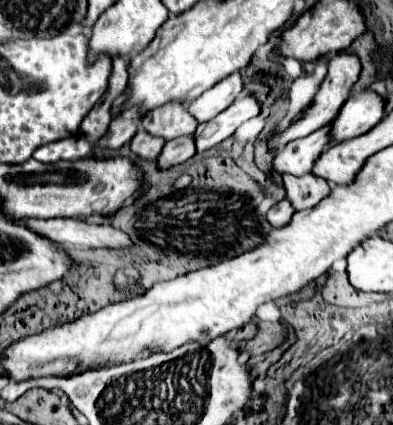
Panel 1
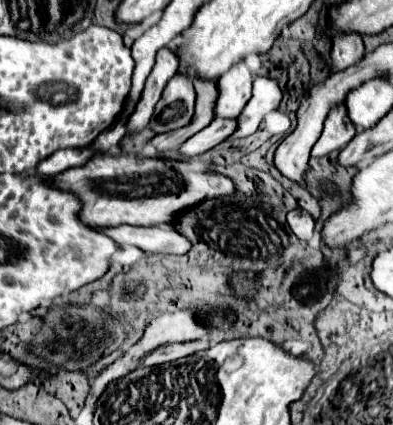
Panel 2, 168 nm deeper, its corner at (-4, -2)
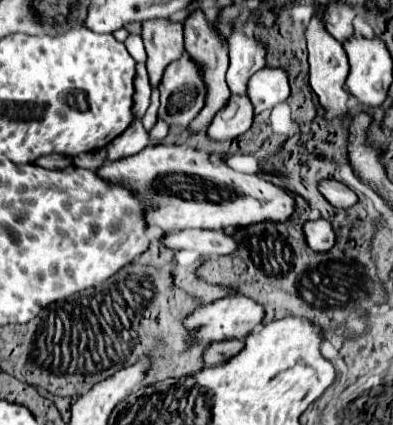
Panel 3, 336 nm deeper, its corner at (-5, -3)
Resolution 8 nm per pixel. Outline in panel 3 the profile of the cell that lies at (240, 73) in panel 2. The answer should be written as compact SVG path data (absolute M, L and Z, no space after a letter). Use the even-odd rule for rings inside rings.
M234 31L228 39L230 49L230 67L226 73L228 87L232 95L246 95L246 85L250 75L262 69L264 63L264 45L258 39L248 37L244 31Z

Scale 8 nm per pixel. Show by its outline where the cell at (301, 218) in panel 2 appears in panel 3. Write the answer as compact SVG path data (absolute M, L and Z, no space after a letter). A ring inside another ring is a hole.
M324 219L306 221L304 223L304 235L306 235L308 247L314 249L314 251L328 251L334 245L332 225Z

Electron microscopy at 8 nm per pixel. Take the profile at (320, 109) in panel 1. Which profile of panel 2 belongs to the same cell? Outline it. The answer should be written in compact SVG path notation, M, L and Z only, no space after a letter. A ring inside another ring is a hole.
M337 32L333 36L333 50L331 50L333 72L357 64L357 60L361 60L363 54L365 54L363 42L357 32Z

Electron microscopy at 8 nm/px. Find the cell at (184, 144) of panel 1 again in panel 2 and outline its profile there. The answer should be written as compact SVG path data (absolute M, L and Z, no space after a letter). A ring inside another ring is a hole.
M215 118L207 128L203 128L193 138L189 138L179 150L185 156L203 154L203 152L219 146L221 142L225 142L235 130L237 130L237 118Z

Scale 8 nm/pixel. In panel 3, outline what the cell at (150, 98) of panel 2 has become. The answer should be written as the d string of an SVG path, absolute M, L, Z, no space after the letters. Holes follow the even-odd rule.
M156 19L142 23L142 37L148 51L146 65L148 65L150 85L158 87L166 65L184 55L184 31L182 25L174 21Z

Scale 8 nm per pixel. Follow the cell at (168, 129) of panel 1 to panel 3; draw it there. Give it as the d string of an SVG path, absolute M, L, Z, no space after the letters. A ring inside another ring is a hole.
M182 55L178 61L166 67L158 89L160 117L168 125L188 127L204 107L206 89L202 83L200 67L188 55Z

